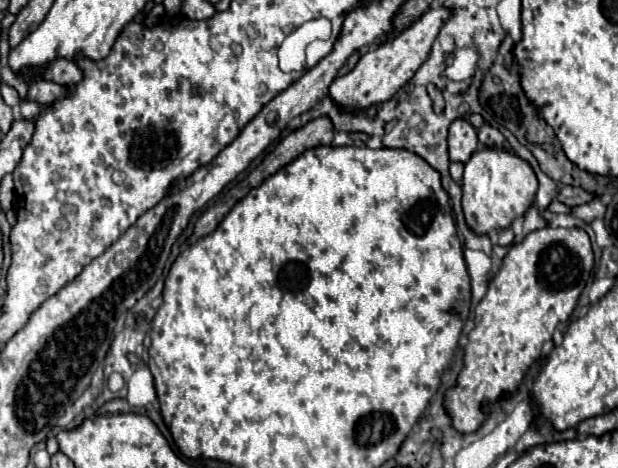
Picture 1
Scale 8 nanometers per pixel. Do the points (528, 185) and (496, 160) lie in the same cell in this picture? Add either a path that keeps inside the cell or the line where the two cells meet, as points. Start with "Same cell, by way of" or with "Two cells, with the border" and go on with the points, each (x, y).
Same cell, by way of (505, 188)

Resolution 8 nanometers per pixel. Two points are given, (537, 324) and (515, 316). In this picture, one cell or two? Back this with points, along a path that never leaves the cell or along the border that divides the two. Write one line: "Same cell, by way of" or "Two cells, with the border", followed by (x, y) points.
Same cell, by way of (513, 327)

